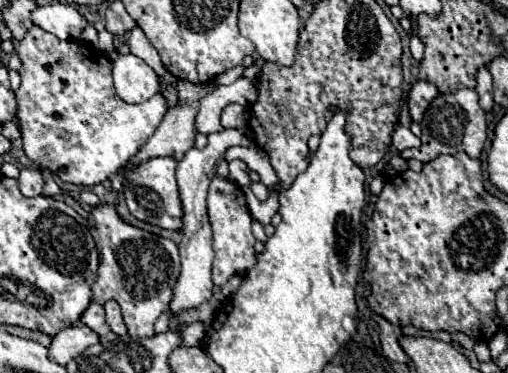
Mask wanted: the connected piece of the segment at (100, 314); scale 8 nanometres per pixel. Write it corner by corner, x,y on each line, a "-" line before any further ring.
90,303
90,307
84,311
84,315
82,315
82,319
80,319
84,325
88,325
92,331
96,331
96,333
100,333
100,337
104,337
108,331
110,331
110,327
108,327
108,323
106,323
106,317
104,317
104,307
102,305
98,305
98,303

